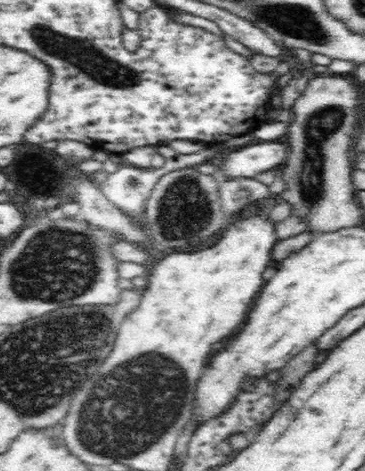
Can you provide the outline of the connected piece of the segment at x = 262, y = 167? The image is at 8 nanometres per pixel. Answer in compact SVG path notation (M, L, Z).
M262 141L242 148L225 156L221 164L221 175L226 178L250 177L268 171L288 160L288 146L274 141Z

